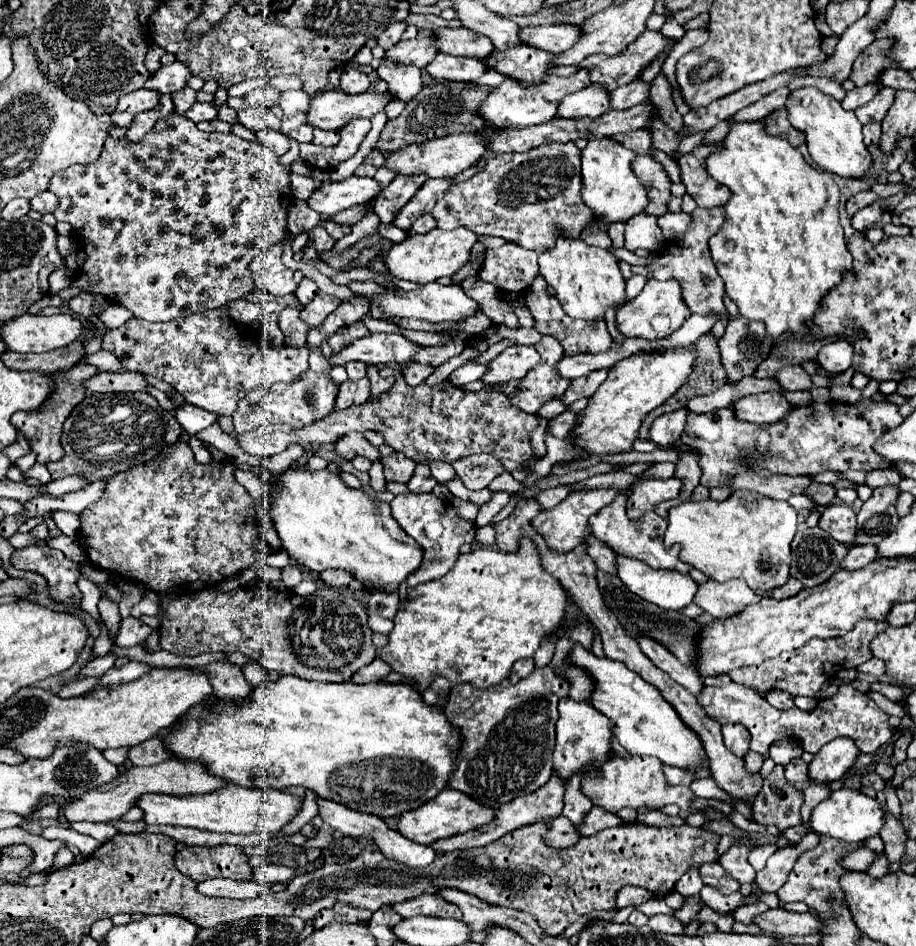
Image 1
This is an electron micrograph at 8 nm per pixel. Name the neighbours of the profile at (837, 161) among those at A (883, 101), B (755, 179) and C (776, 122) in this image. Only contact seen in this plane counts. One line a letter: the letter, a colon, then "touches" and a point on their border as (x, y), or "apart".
A: touches (857, 118)
B: touches (826, 171)
C: touches (794, 127)

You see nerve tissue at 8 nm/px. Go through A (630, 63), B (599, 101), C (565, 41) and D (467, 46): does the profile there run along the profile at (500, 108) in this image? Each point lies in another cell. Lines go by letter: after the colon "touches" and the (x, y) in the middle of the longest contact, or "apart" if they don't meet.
A: touches (588, 76)
B: touches (567, 95)
C: apart
D: apart

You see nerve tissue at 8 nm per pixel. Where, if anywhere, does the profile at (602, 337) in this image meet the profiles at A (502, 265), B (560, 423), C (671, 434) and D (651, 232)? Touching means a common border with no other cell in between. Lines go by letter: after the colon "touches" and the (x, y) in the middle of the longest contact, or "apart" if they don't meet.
A: touches (531, 284)
B: apart
C: apart
D: apart

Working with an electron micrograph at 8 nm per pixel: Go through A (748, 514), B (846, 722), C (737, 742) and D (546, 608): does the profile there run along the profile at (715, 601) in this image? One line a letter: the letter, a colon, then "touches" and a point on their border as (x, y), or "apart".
A: touches (740, 579)
B: apart
C: apart
D: apart

